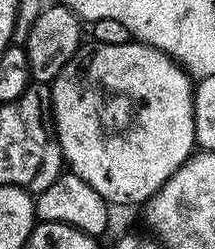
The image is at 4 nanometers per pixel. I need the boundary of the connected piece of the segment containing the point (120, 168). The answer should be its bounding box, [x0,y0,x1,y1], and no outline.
[50,42,197,207]

